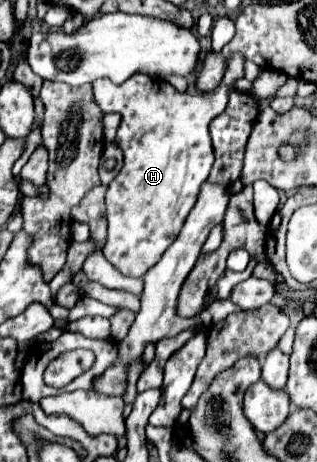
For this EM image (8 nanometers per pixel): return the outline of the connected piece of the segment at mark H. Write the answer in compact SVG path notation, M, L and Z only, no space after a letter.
M232 57L230 65L226 67L226 77L216 87L216 91L210 97L204 95L190 95L176 91L170 83L162 79L154 79L144 73L136 73L130 77L130 81L124 81L122 85L112 83L110 79L98 79L92 83L94 97L104 113L120 113L122 123L118 127L116 141L120 143L124 151L124 167L120 173L110 181L106 191L106 219L108 219L108 241L104 247L104 257L124 275L128 277L142 277L146 269L156 265L156 261L162 257L162 253L174 243L178 237L178 231L182 229L190 209L194 207L198 199L200 185L208 179L212 163L214 163L214 151L212 141L208 133L208 123L226 109L228 103L228 91L234 89L234 81L242 77L244 69L242 57Z

